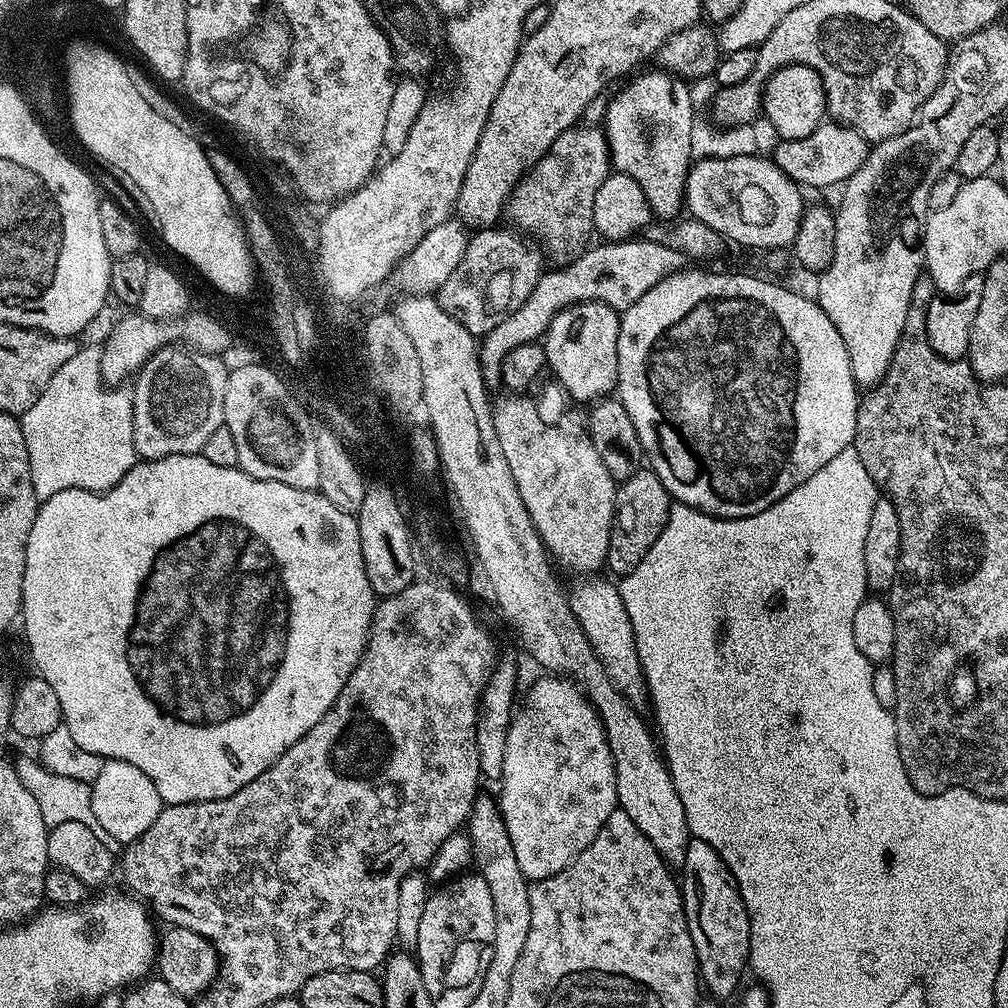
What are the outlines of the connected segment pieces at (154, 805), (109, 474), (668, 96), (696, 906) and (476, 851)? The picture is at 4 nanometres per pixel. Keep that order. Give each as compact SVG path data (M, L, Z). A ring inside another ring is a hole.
M108 760L100 764L100 773L91 781L91 809L94 822L114 839L129 844L150 828L164 807L163 800L154 786L138 766L125 760Z
M81 347L56 371L54 378L50 378L48 385L19 417L20 429L26 438L30 478L34 482L37 501L49 500L54 494L71 488L85 488L87 492L99 493L109 491L137 464L132 398L133 393L129 389L127 392L124 386L109 386L102 379L100 353L95 347Z
M657 71L633 75L633 80L609 102L602 124L608 138L611 167L627 172L642 186L653 217L668 220L671 216L679 217L680 208L682 212L686 204L684 187L693 163L690 142L694 117L689 85L670 71Z
M692 838L686 846L686 858L682 869L682 895L684 913L688 919L690 938L696 951L699 979L708 992L724 1000L740 982L740 975L750 960L750 918L742 902L742 894L736 885L732 871L726 862L706 842Z
M477 799L466 816L466 840L470 845L470 856L474 861L475 871L490 886L490 898L494 898L494 942L492 953L496 960L490 958L492 972L514 972L518 954L530 934L530 898L528 897L529 881L524 879L514 858L514 846L506 830L503 817L497 807L486 800Z

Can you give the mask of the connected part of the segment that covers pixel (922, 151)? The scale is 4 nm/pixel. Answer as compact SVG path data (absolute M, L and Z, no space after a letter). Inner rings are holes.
M926 98L926 102L925 102L925 103L924 103L924 104L922 104L922 105L921 105L921 106L920 106L920 111L919 111L919 113L918 113L918 115L917 115L917 117L916 117L916 119L915 119L915 120L913 120L913 121L912 121L912 123L911 123L911 124L909 124L909 125L908 125L908 127L907 127L907 128L905 128L905 129L904 129L904 131L902 131L902 132L899 132L899 134L898 134L898 135L896 135L896 136L891 136L891 137L890 137L890 138L889 138L889 139L888 139L888 140L882 140L882 141L879 141L879 143L877 143L877 144L876 144L876 145L875 145L875 147L873 147L873 148L872 148L872 149L871 149L871 151L869 151L869 153L868 153L868 155L867 155L867 156L865 156L865 157L864 157L864 161L865 161L865 162L867 162L867 164L868 164L868 165L869 165L869 167L868 167L868 168L864 168L864 167L862 167L862 165L861 165L861 164L860 164L860 165L859 165L859 166L858 166L858 170L857 170L857 171L856 171L856 173L855 173L855 174L854 174L854 175L853 175L853 176L849 176L849 177L848 177L848 179L847 179L847 181L846 181L846 183L845 183L845 184L844 184L844 185L843 185L843 188L842 188L842 191L844 191L844 197L842 197L842 198L841 198L841 200L840 200L840 209L839 209L839 208L838 208L838 207L837 207L837 208L836 208L836 209L835 209L835 212L834 212L834 215L835 215L835 217L836 217L836 233L835 233L835 234L834 234L834 258L833 258L833 259L832 259L832 261L831 261L831 262L830 262L830 264L829 264L829 266L828 266L828 268L825 268L825 269L824 269L824 271L823 271L823 272L821 272L821 273L819 273L819 276L818 276L818 279L817 279L817 280L820 280L820 281L818 281L818 282L817 282L817 284L816 284L816 293L814 293L814 296L815 296L815 299L816 299L816 300L817 300L817 301L818 301L818 303L819 303L819 306L820 306L820 309L822 309L822 310L823 310L823 312L825 312L825 313L826 313L826 314L827 314L827 316L829 316L829 317L830 317L830 318L831 318L831 320L832 320L832 321L833 321L833 322L834 322L834 326L835 326L835 327L836 327L836 329L837 329L837 330L838 330L838 334L839 334L839 335L840 335L840 337L841 337L841 338L842 338L842 342L843 342L843 343L844 343L844 345L845 345L845 346L846 346L846 350L847 350L847 351L848 351L848 357L849 357L849 358L850 358L850 366L851 366L851 367L852 367L852 376L853 376L853 378L854 378L854 379L855 379L855 380L856 380L856 382L857 382L857 385L860 385L860 386L864 386L864 384L868 384L868 385L867 385L867 386L874 386L874 385L876 385L876 384L878 384L878 383L879 383L879 380L880 380L880 379L881 379L881 377L883 377L883 376L884 376L884 372L885 372L885 371L886 371L886 369L887 369L887 368L888 368L888 364L889 364L889 362L891 362L891 361L892 361L892 356L893 356L893 355L894 355L894 353L896 353L896 346L897 346L897 344L899 344L899 343L900 343L900 341L901 341L901 339L902 339L902 335L903 335L903 333L901 333L901 332L902 332L902 330L903 330L903 328L904 328L904 322L905 322L905 320L906 320L906 318L907 318L907 316L908 316L908 306L909 306L909 305L910 305L910 304L911 304L911 302L912 302L912 290L913 290L913 289L914 289L914 288L915 288L915 286L916 286L916 279L918 279L918 278L919 278L919 276L922 276L922 269L923 269L923 268L924 268L924 267L925 267L925 263L924 263L924 254L923 254L923 251L922 251L922 229L923 229L923 227L924 227L924 222L925 222L925 217L927 217L927 215L928 215L928 213L929 213L929 211L930 211L930 203L929 203L929 204L928 204L928 196L927 196L927 194L926 194L926 193L924 193L924 192L919 192L919 190L918 190L918 189L916 189L916 188L924 188L924 187L926 187L926 186L927 186L927 184L928 184L928 179L930 179L930 178L931 178L931 176L932 176L932 171L934 171L934 170L935 170L935 168L948 168L948 167L950 167L950 166L951 166L951 164L952 164L952 163L953 163L953 164L954 164L954 165L955 165L955 164L956 164L956 163L957 163L957 160L958 160L958 157L959 157L959 155L960 155L960 149L961 149L961 148L963 148L963 146L964 146L964 142L965 142L965 140L967 140L967 139L968 139L968 136L969 136L969 134L970 134L970 133L971 133L971 132L973 132L973 131L974 131L974 129L976 129L976 128L979 128L979 127L981 127L981 126L984 126L984 125L987 125L987 124L988 124L988 123L989 123L989 121L991 121L991 120L992 120L992 119L993 119L993 118L994 118L994 117L997 117L997 116L998 116L998 114L997 114L997 113L996 113L996 111L995 111L995 110L994 110L994 108L986 108L986 110L980 110L980 108L974 108L974 110L972 110L972 116L968 116L968 120L977 120L977 122L972 122L972 124L960 124L960 116L952 116L952 108L948 108L948 100L934 100L934 98ZM884 168L912 168L912 172L913 172L913 174L914 174L914 175L916 175L916 177L914 177L914 178L913 178L913 180L912 180L912 184L913 184L913 186L914 186L914 187L916 187L916 188L908 188L908 189L906 189L906 190L905 190L905 192L903 192L903 190L902 190L902 189L900 189L900 188L880 188L880 187L882 187L882 186L883 186L883 184L884 184L884 179L886 179L886 178L887 178L887 176L888 176L888 172L887 172L887 170L886 170L886 169L884 169ZM896 220L900 220L900 224L901 224L901 226L902 226L902 227L904 227L904 229L900 229L900 228L896 228L896 229L894 229L894 230L893 230L893 232L891 232L891 230L890 230L890 229L888 229L888 228L892 228L892 227L894 227L894 226L895 226L895 224L896 224Z

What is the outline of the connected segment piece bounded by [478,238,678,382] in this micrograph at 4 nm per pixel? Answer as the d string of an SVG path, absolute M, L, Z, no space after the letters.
M640 239L600 242L597 248L589 247L563 266L557 267L560 268L557 272L545 271L534 290L530 290L520 304L507 314L501 315L488 331L483 333L478 351L480 369L484 371L485 381L492 382L499 378L500 367L506 364L517 348L539 341L547 333L550 322L560 309L568 307L569 304L583 304L586 300L609 304L617 310L631 309L636 300L642 298L642 294L663 279L669 270L677 267L678 254L673 247L665 249L652 240Z

